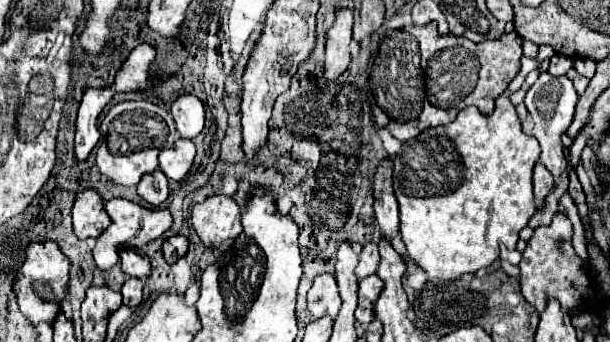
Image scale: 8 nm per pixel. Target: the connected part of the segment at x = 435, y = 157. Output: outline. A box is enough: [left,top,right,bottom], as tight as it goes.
[394,44,554,280]

